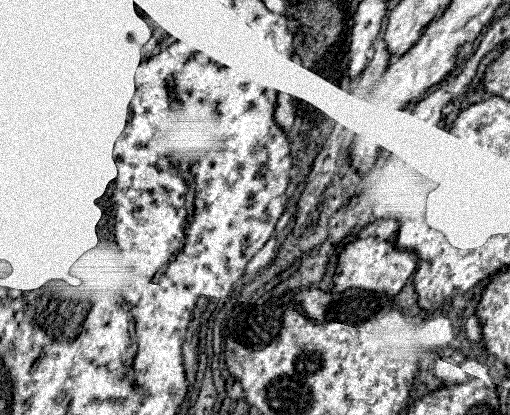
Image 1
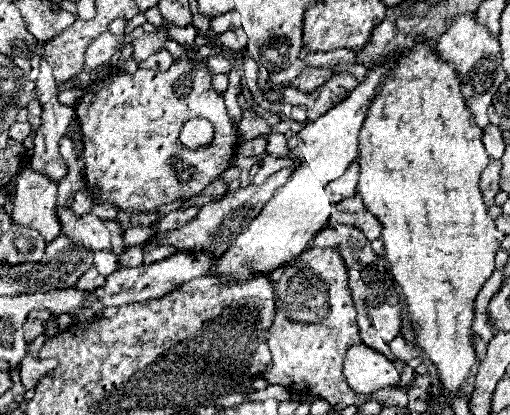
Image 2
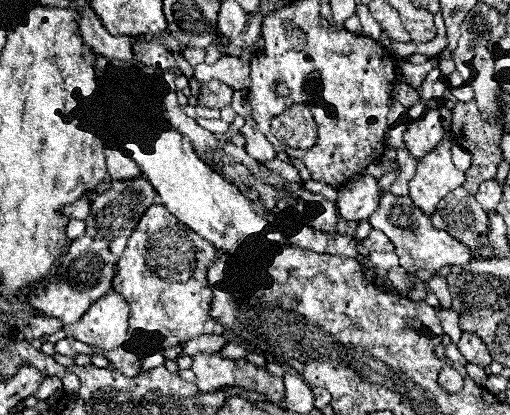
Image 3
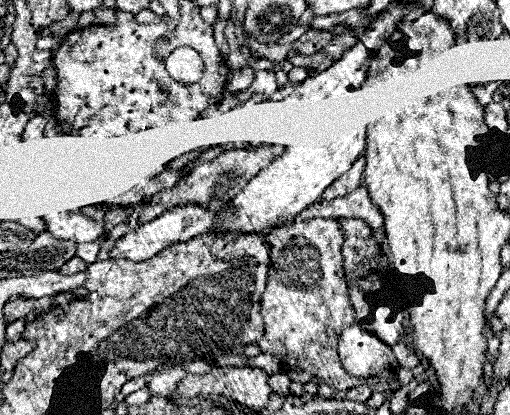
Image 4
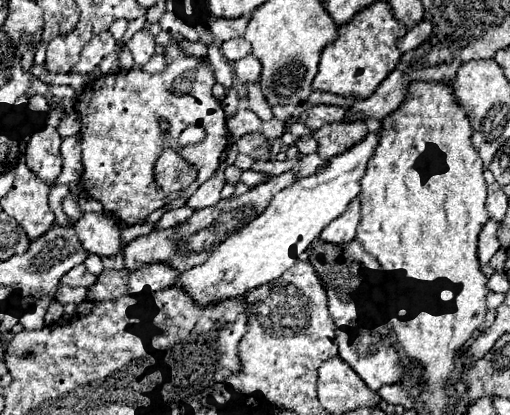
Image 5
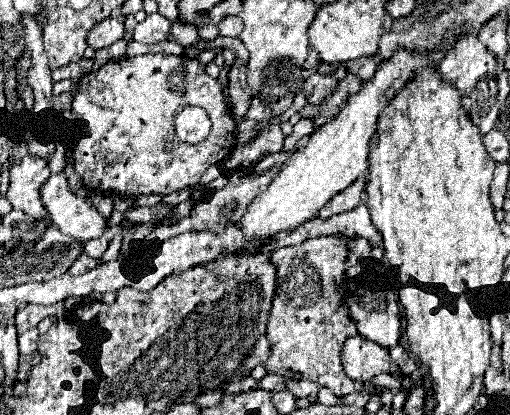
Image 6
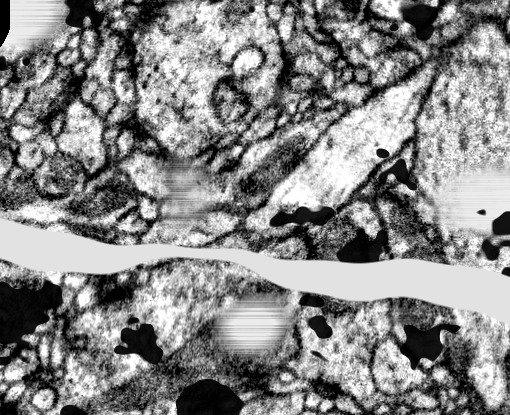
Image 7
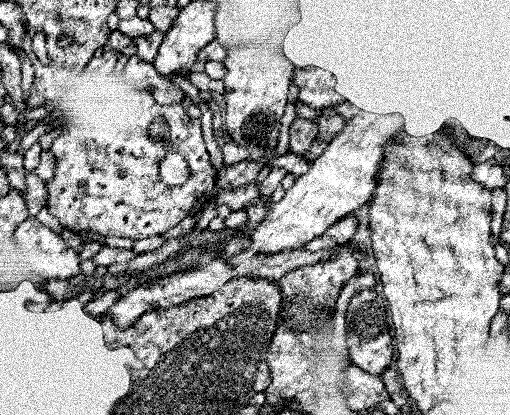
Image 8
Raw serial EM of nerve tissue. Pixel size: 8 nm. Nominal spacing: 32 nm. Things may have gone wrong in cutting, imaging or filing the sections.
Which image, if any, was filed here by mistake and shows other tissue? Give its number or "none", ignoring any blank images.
1

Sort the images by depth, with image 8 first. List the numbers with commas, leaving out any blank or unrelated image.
8, 6, 4, 2, 7, 5, 3

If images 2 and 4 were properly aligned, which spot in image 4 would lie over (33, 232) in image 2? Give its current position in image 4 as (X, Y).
(20, 229)

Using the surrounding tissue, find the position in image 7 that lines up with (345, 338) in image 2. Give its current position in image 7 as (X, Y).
(376, 332)

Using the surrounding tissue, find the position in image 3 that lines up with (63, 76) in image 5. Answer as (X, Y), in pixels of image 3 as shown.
(415, 44)

